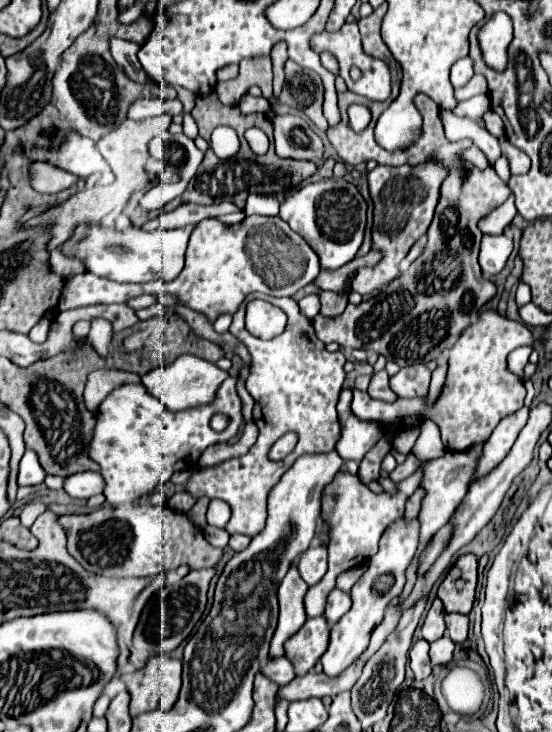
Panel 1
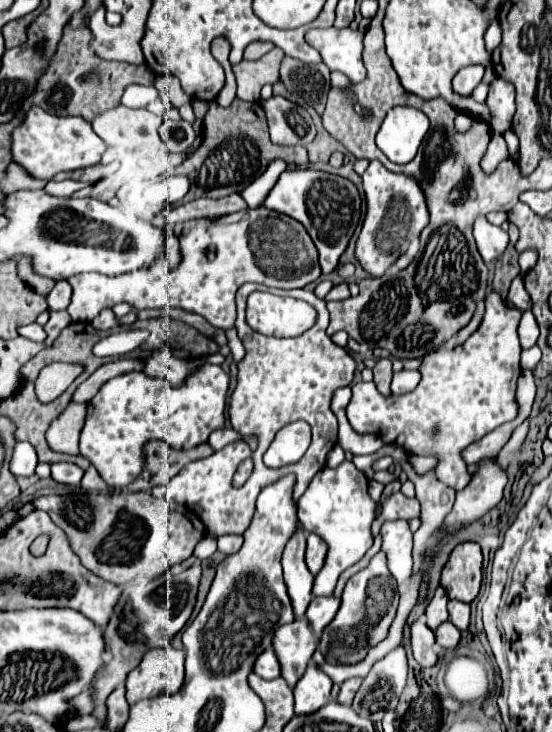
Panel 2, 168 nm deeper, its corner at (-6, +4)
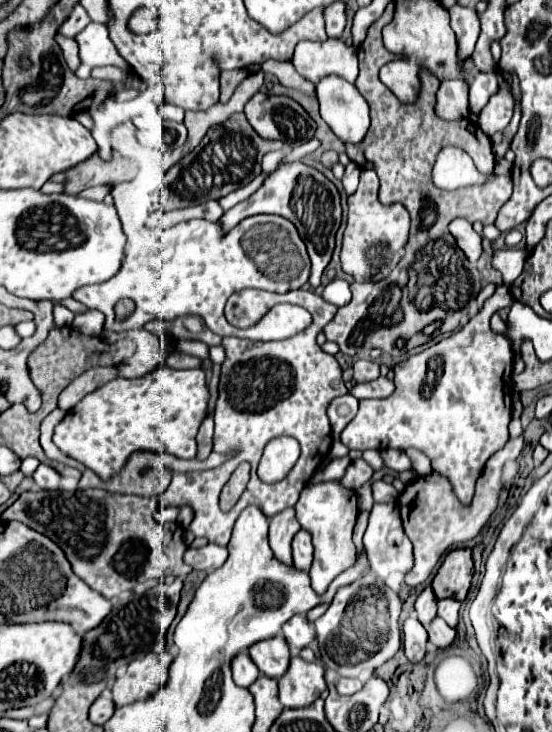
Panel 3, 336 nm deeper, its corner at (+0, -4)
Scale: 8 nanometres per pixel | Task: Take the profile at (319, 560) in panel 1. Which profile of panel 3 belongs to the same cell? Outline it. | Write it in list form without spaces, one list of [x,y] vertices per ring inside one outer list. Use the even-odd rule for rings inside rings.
[[[299,530],[297,536],[293,538],[293,564],[297,570],[309,572],[313,564],[313,544],[311,536],[305,530]]]

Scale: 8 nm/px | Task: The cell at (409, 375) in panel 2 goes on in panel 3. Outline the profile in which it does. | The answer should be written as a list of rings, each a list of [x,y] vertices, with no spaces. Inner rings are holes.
[[[379,376],[377,380],[373,380],[369,384],[355,384],[351,388],[351,394],[355,398],[387,398],[393,394],[393,390],[395,390],[395,382]]]

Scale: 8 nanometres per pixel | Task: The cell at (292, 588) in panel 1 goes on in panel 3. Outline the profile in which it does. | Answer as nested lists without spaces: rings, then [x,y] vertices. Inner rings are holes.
[[[287,508],[285,512],[279,512],[269,522],[269,544],[275,552],[277,560],[281,560],[285,566],[293,566],[291,556],[291,542],[293,536],[299,532],[299,524],[295,520],[295,510]]]

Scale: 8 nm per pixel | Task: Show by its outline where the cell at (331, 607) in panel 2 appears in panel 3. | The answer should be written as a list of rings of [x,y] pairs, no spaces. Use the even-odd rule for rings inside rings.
[[[293,616],[293,620],[283,626],[283,634],[289,640],[289,648],[293,652],[303,650],[315,640],[315,628],[307,622],[305,616]]]

